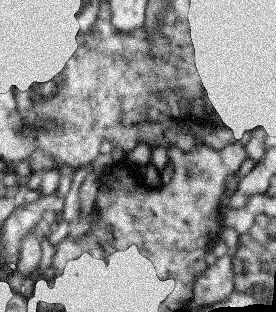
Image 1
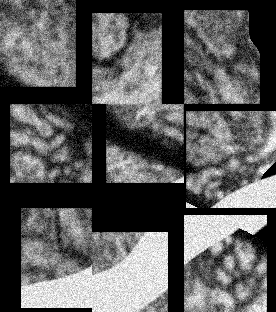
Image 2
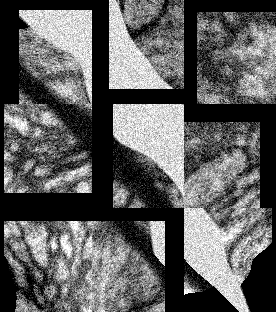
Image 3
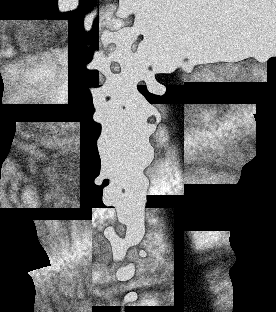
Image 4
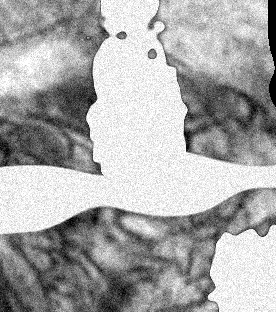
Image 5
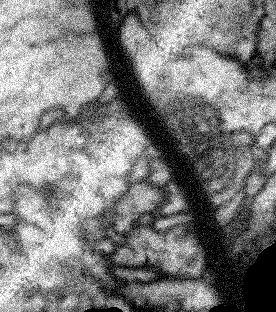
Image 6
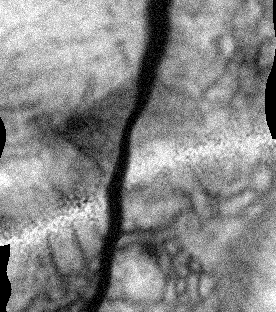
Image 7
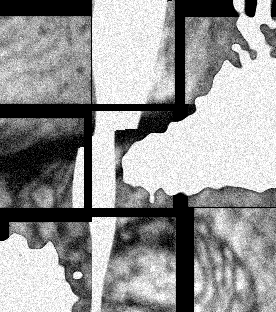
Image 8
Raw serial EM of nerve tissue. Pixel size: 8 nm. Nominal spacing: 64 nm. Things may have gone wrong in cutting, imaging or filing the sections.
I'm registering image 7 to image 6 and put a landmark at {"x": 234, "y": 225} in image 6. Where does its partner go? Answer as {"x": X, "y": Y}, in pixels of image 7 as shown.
{"x": 250, "y": 215}

